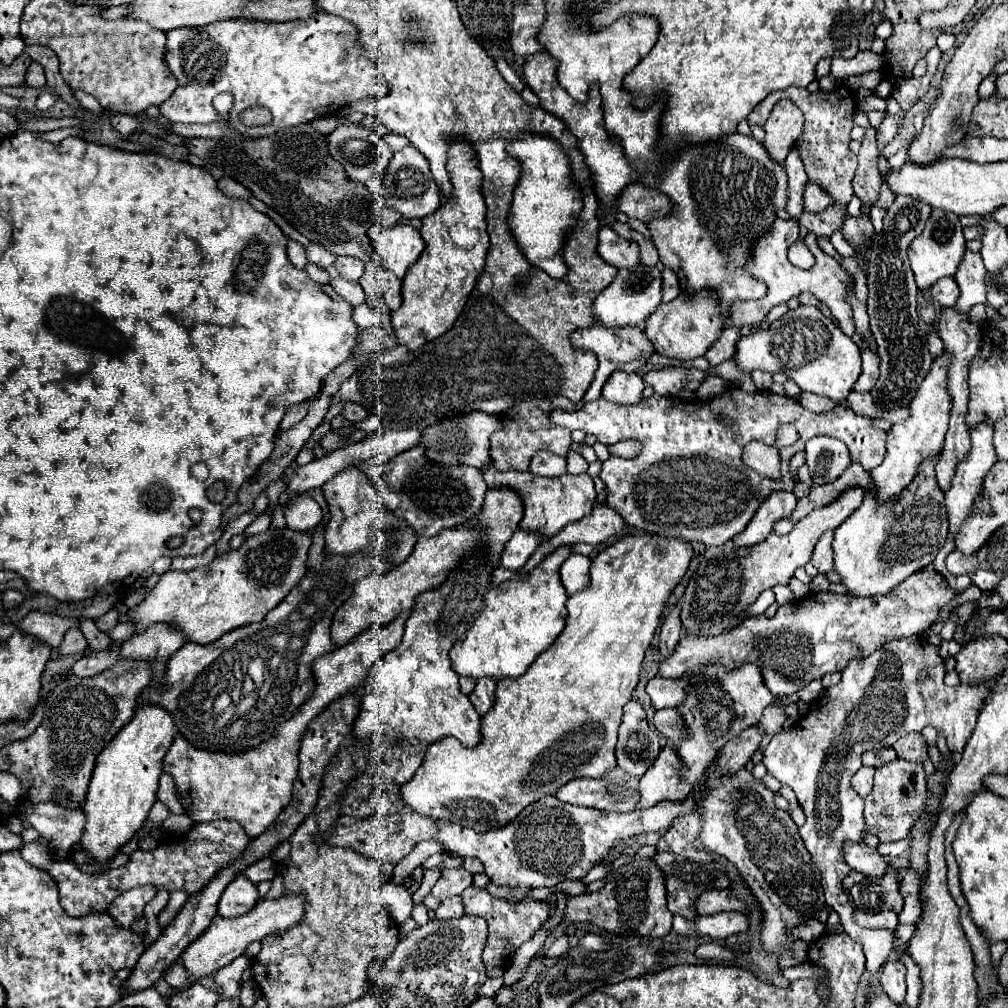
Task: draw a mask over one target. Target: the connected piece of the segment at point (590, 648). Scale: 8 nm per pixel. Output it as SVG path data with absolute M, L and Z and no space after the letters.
M640 533L624 535L624 537L620 537L620 541L614 541L604 551L600 551L596 557L592 557L590 585L584 591L578 591L576 595L568 597L568 601L566 601L566 609L568 609L566 627L558 635L554 645L550 649L546 649L542 655L538 655L538 659L528 667L528 671L520 679L500 679L498 681L496 703L482 717L482 741L476 747L468 749L454 737L444 737L444 739L440 739L440 741L436 741L436 743L432 743L428 747L424 763L414 773L414 777L402 787L402 795L404 795L406 805L412 807L412 811L416 811L418 815L428 815L428 817L434 817L434 819L450 819L450 821L460 823L464 827L472 827L478 833L486 833L490 829L498 829L498 827L508 825L524 807L538 801L540 797L554 795L568 781L572 781L576 777L594 777L596 779L606 769L614 769L616 767L616 755L614 755L616 731L618 731L618 725L620 725L620 719L622 719L622 707L628 703L628 699L632 697L634 687L638 685L640 665L642 665L642 659L644 659L644 653L646 653L648 645L654 639L658 619L660 619L660 615L662 615L662 611L666 607L666 601L672 595L674 587L684 577L692 557L694 557L694 549L692 549L692 545L688 541L684 541L680 537L664 537L664 535L648 535L648 533L644 533L644 535L640 535Z

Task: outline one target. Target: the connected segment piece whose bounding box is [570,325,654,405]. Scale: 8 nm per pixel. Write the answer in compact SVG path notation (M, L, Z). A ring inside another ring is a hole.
M594 325L594 327L588 327L588 329L582 329L582 331L576 331L570 335L570 341L574 347L582 347L582 349L590 349L596 353L598 357L598 375L594 377L590 389L586 391L584 395L584 401L580 401L580 405L588 403L588 401L594 401L594 399L600 399L600 391L606 383L606 379L616 371L616 369L624 369L628 373L636 373L652 355L652 343L648 343L648 337L644 335L644 329L640 327L620 327L620 331L608 331L606 327L600 327L600 325Z

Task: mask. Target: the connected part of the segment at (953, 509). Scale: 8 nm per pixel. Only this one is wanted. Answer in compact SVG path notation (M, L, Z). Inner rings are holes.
M980 423L974 431L972 431L972 451L966 455L966 459L958 465L956 475L952 479L952 487L950 491L946 491L946 509L948 509L948 517L950 517L950 533L958 533L962 521L970 515L974 501L980 495L982 489L982 481L986 477L986 473L990 471L990 467L998 461L996 459L996 451L992 445L992 433L994 433L994 425L992 423Z

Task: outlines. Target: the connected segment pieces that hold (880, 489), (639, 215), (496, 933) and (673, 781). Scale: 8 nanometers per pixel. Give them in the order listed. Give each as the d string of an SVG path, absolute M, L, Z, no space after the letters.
M944 353L934 359L930 373L924 377L924 383L920 383L920 389L916 397L910 403L910 417L902 423L892 425L888 433L888 451L884 461L872 469L872 481L874 481L874 493L886 501L894 499L894 495L902 493L914 479L916 467L920 461L934 457L944 447L944 435L948 431L948 417L952 409L952 399L948 399L948 379L944 379Z
M632 183L620 195L618 211L646 223L656 217L668 217L672 211L672 203L662 191Z
M474 885L468 887L460 897L462 897L466 913L480 915L488 923L488 941L486 941L486 947L484 947L484 953L482 953L486 977L502 977L502 973L504 973L504 947L506 947L506 943L510 943L514 949L520 947L524 941L528 941L538 931L538 927L550 915L548 901L534 901L534 899L526 897L520 903L508 903L506 899L492 897L486 889L478 889Z
M664 747L656 763L640 779L638 809L654 807L660 801L684 801L692 793L688 783L680 783L680 757L672 747Z

